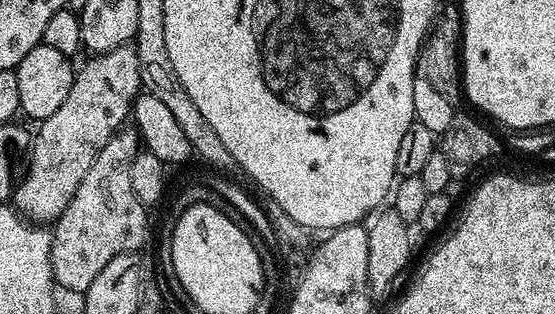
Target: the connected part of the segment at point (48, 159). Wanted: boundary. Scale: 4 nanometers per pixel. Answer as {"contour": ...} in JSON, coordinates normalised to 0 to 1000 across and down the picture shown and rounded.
{"contour":[[[225,146],[198,159],[195,169],[168,175],[166,194],[151,220],[139,226],[130,248],[126,299],[119,299],[119,325],[105,338],[105,350],[90,376],[70,392],[67,427],[54,471],[50,510],[59,522],[160,522],[169,529],[169,503],[198,452],[207,420],[225,404],[238,354],[240,328],[247,306],[254,303],[252,201],[243,150]]]}

